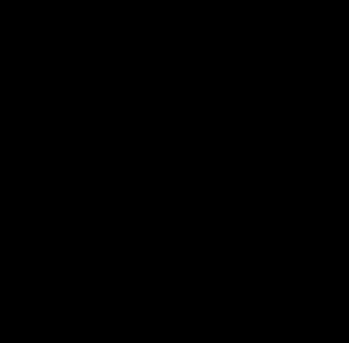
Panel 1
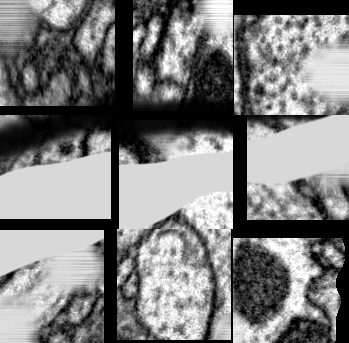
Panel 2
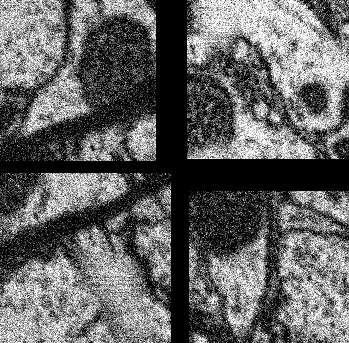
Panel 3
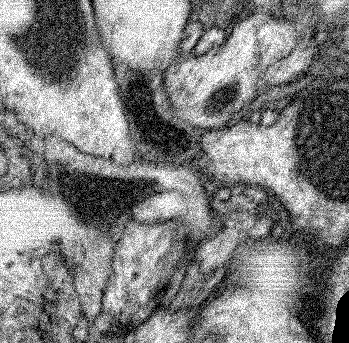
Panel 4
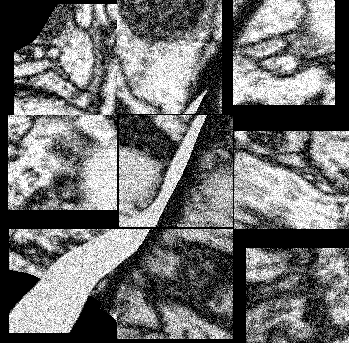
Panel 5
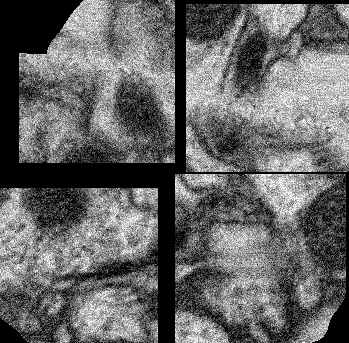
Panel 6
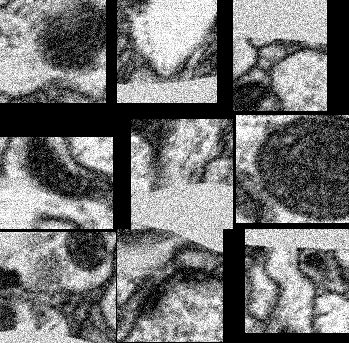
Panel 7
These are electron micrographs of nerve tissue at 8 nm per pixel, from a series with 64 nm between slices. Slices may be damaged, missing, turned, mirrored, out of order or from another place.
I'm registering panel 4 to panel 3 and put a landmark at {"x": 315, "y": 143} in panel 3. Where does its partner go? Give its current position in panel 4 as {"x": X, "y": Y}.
{"x": 210, "y": 138}

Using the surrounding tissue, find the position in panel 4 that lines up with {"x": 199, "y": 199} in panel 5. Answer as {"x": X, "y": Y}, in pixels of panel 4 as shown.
{"x": 228, "y": 208}

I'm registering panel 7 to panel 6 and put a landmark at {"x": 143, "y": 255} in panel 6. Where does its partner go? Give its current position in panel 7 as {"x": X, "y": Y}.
{"x": 178, "y": 288}

